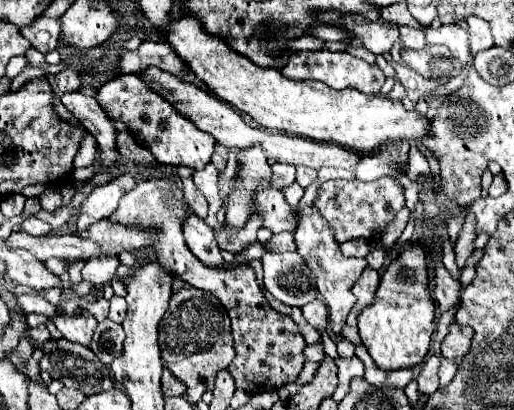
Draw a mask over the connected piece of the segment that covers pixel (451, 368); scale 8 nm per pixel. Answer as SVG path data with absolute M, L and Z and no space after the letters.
M441 358L441 368L439 368L439 390L443 390L455 376L457 372L457 364L453 360L445 360Z

